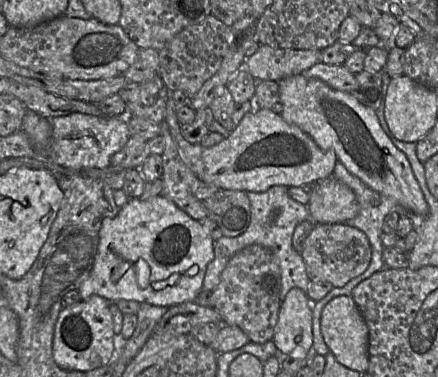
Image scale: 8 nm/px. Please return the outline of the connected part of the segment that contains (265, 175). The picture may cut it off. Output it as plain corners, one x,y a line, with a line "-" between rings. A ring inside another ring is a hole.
168,89
165,120
172,138
180,149
183,161
199,180
216,186
218,189
265,192
274,185
301,186
314,184
333,177
337,162
335,151
321,149
306,132
295,125
287,123
280,114
269,109
257,109
246,113
238,126
217,145
203,147
200,144
188,142
182,136
181,124
176,116
176,106
171,98
171,92

